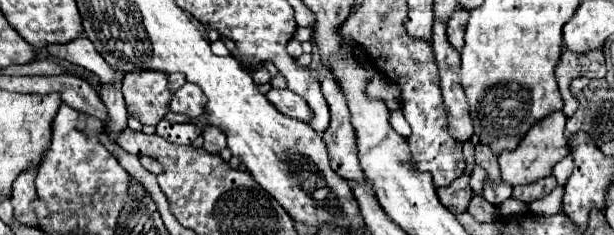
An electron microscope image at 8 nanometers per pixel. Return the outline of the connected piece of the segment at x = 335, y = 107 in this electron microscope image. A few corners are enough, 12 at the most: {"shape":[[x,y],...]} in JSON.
{"shape":[[333,78],[321,82],[331,110],[321,134],[331,168],[363,184],[347,100]]}

